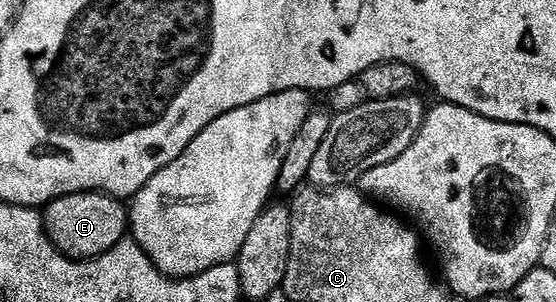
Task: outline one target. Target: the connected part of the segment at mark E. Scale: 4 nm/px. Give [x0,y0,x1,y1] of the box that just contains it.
[44,191,128,261]

